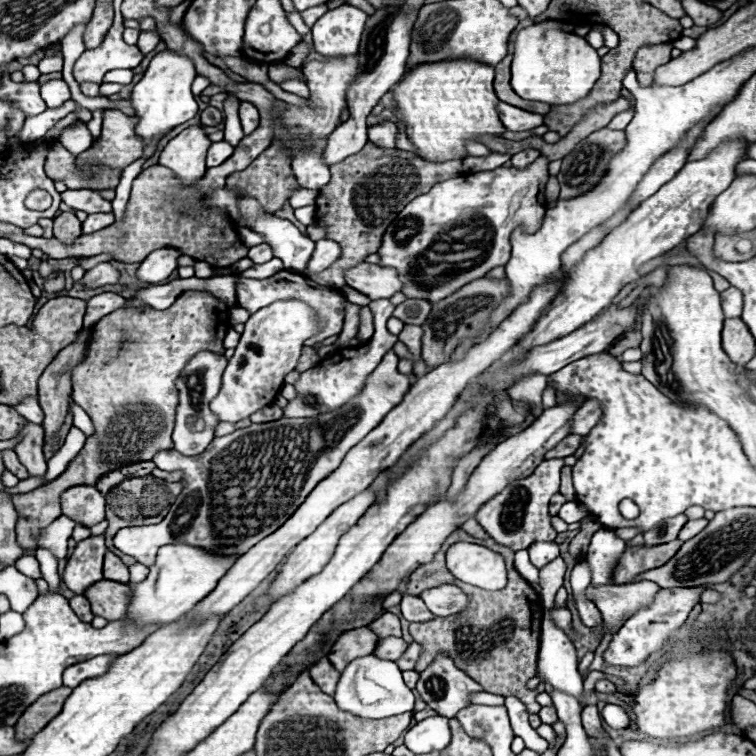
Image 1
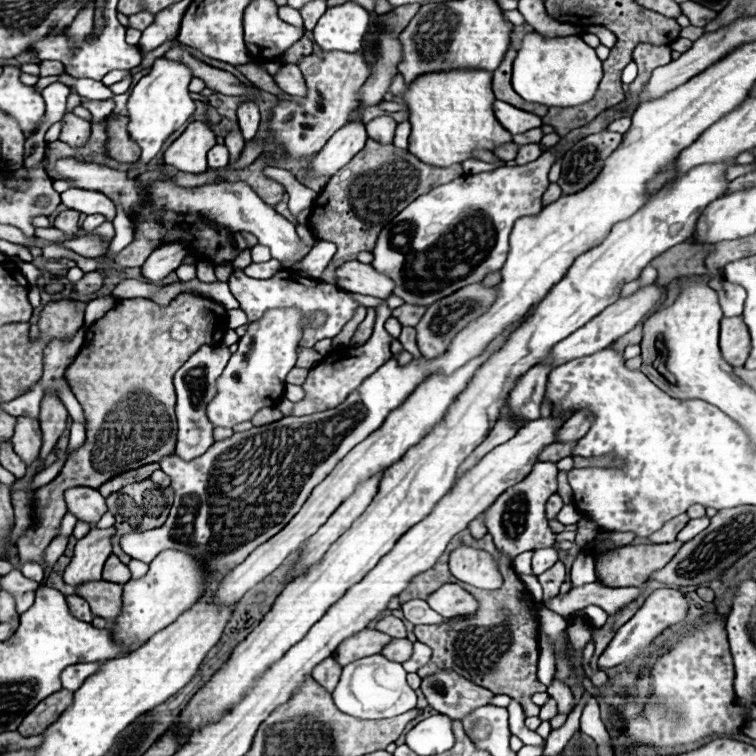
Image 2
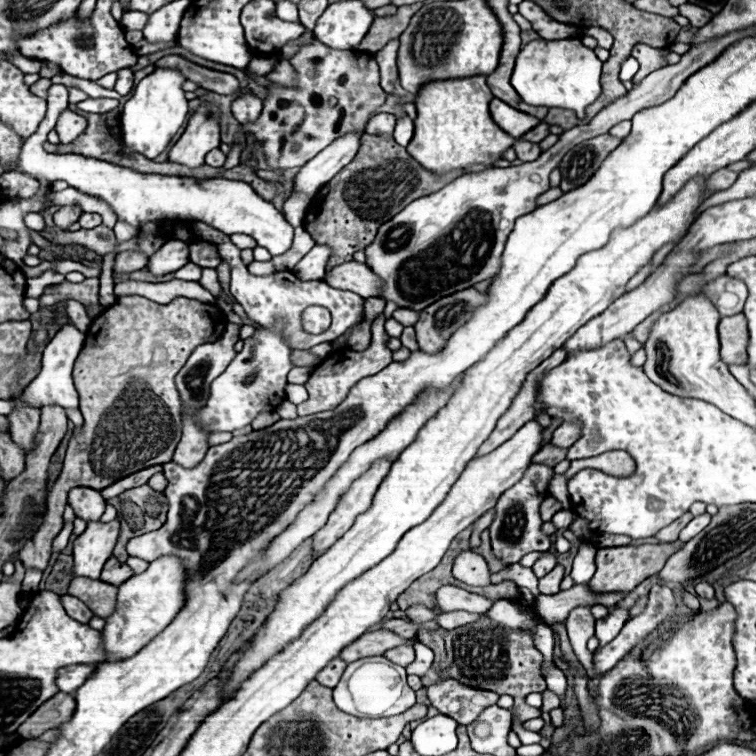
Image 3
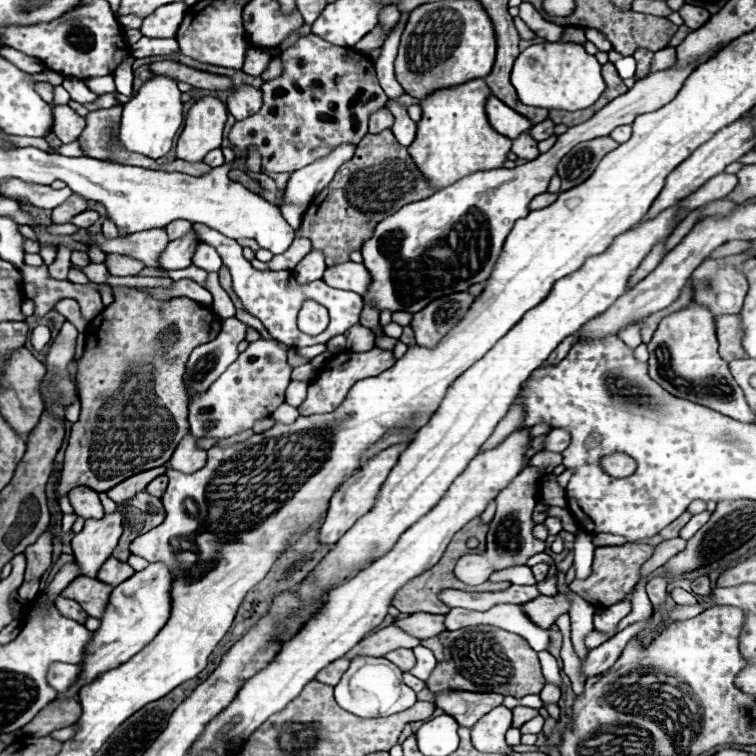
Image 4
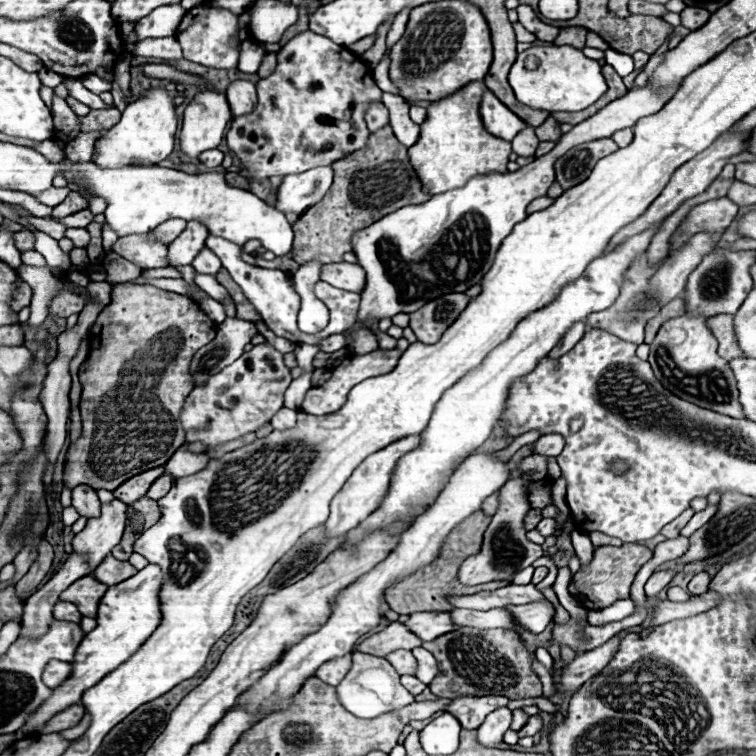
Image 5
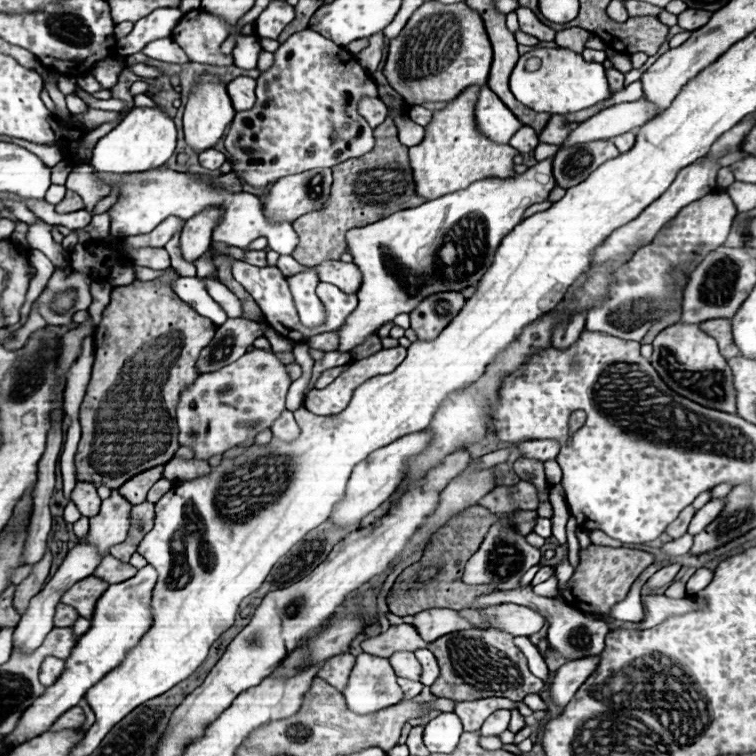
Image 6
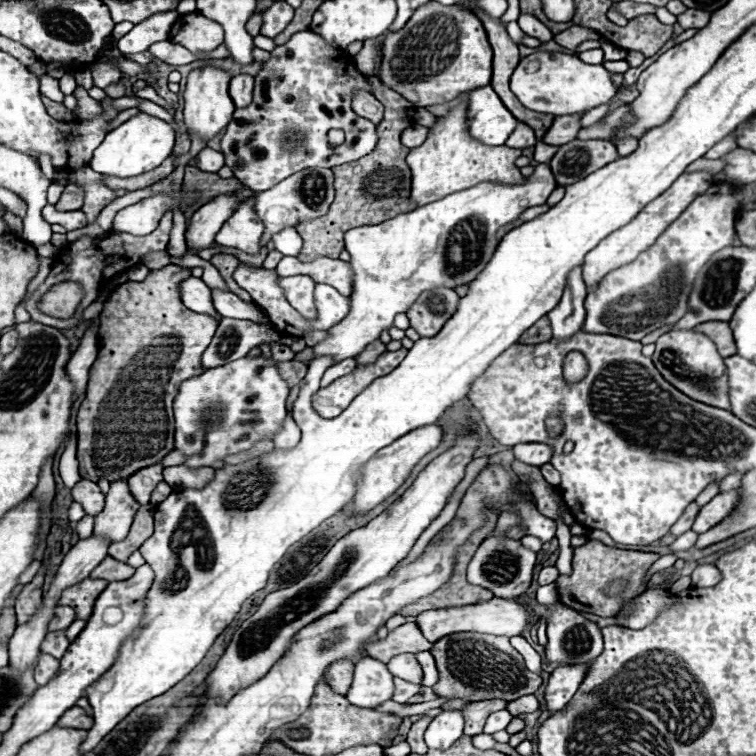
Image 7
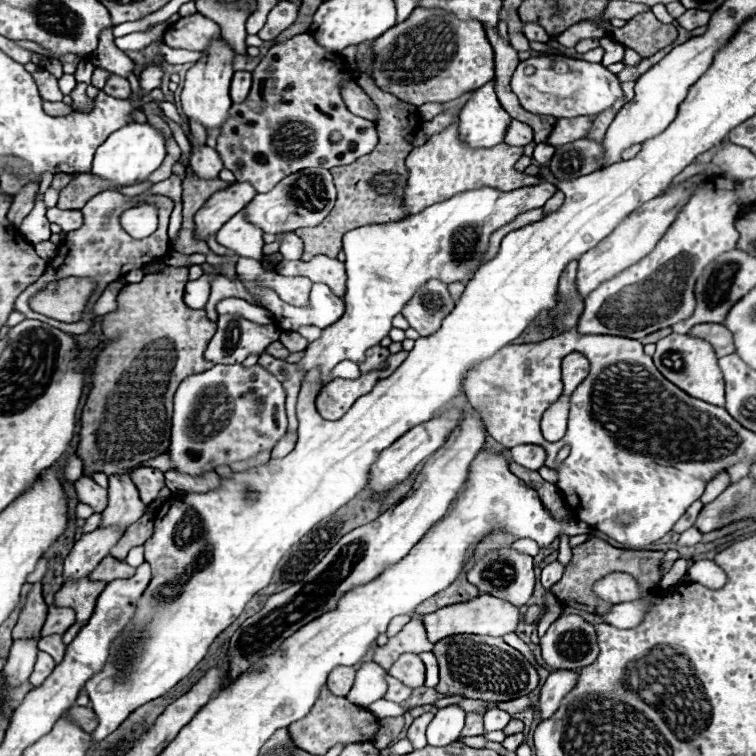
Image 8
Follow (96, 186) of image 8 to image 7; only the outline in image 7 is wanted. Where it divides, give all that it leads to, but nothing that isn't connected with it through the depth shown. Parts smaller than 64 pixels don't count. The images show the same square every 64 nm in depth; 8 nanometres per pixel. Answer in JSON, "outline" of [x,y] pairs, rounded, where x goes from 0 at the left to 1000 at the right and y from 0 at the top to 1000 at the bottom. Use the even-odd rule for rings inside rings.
{"outline":[[[87,246],[87,251],[85,251],[85,257],[82,257],[82,262],[77,265],[77,270],[74,270],[74,278],[79,278],[79,280],[93,280],[93,278],[106,278],[108,275],[108,265],[111,265],[111,259],[108,259],[108,251],[103,249],[103,246]]]}

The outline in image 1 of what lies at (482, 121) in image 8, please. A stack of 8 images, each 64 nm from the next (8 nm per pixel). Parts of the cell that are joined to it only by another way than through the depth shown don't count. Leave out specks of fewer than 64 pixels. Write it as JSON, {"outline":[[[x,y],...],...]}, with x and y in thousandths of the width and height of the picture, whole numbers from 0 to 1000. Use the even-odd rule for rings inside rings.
{"outline":[[[669,135],[659,138],[659,152],[667,168],[679,175],[704,172],[704,169],[714,167],[720,159],[720,153],[714,153],[714,151],[688,146]]]}

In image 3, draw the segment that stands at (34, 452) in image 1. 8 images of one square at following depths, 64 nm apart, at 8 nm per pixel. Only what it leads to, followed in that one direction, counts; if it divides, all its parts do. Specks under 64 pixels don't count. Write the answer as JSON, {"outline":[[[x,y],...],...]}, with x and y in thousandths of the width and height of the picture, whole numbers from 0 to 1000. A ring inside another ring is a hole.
{"outline":[[[24,537],[16,548],[11,548],[13,556],[13,577],[16,582],[37,601],[45,593],[45,577],[50,571],[53,558],[53,542],[40,537]]]}

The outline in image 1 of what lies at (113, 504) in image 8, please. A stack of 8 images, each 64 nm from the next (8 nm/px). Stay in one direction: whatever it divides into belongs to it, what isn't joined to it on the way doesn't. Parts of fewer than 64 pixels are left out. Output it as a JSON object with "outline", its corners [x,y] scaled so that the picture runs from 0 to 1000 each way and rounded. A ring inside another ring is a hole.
{"outline":[[[119,709],[103,717],[98,733],[90,738],[82,767],[98,786],[111,786],[124,770],[135,767],[135,741],[143,730],[135,709]]]}

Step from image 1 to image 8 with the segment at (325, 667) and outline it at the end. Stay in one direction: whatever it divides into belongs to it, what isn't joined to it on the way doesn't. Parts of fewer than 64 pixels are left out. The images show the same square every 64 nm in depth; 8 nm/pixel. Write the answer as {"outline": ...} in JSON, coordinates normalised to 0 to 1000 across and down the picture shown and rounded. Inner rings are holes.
{"outline":[[[444,881],[434,899],[431,899],[431,907],[439,918],[444,921],[458,921],[466,910],[466,902],[468,902],[468,894],[471,894],[471,886],[468,881]]]}

